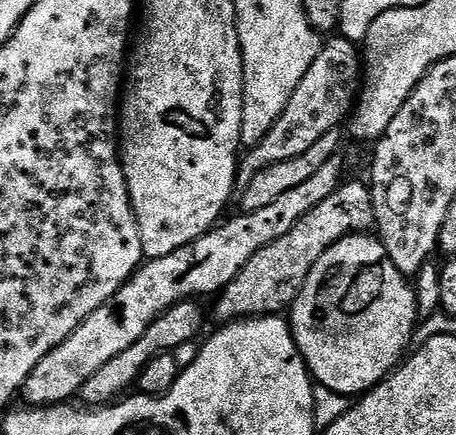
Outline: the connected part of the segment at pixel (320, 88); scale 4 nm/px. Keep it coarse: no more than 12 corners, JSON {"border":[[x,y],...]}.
{"border":[[326,39],[275,126],[240,157],[238,185],[307,154],[354,111],[358,45]]}

